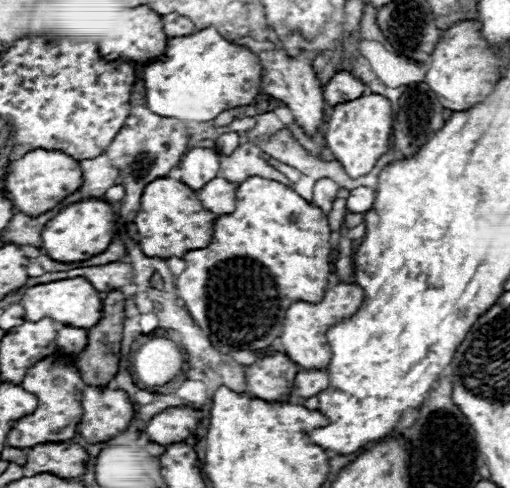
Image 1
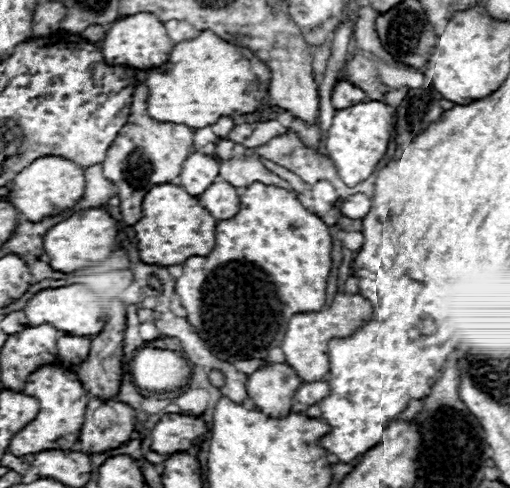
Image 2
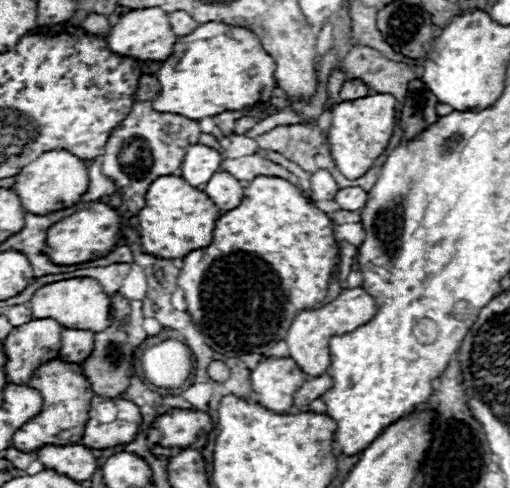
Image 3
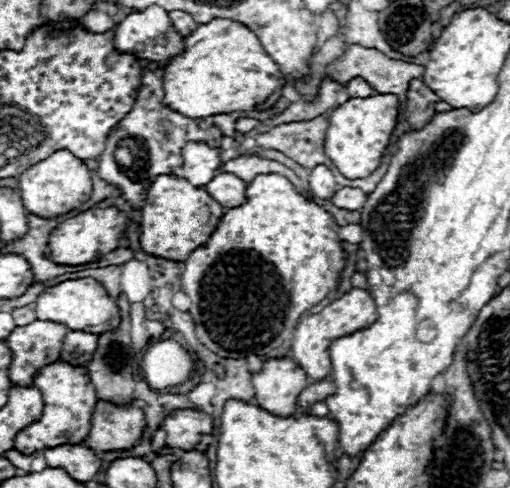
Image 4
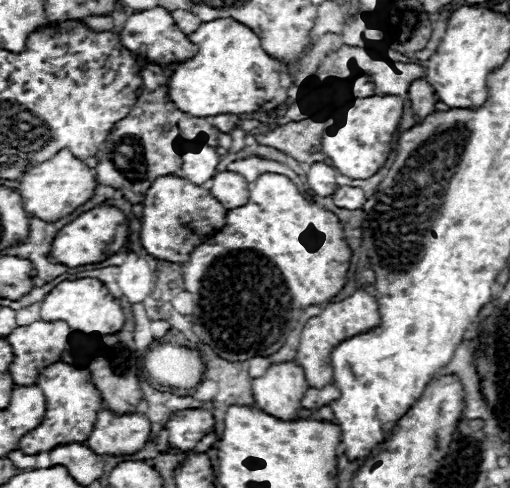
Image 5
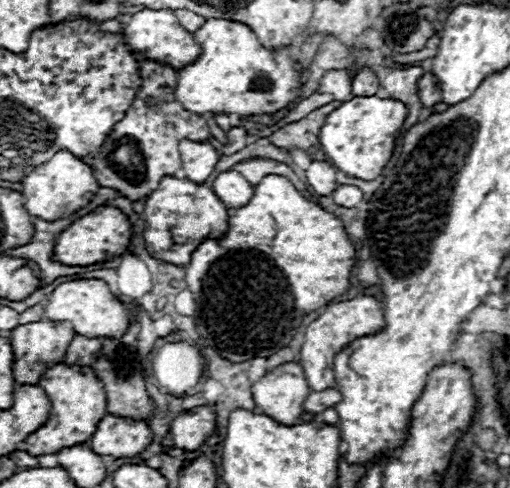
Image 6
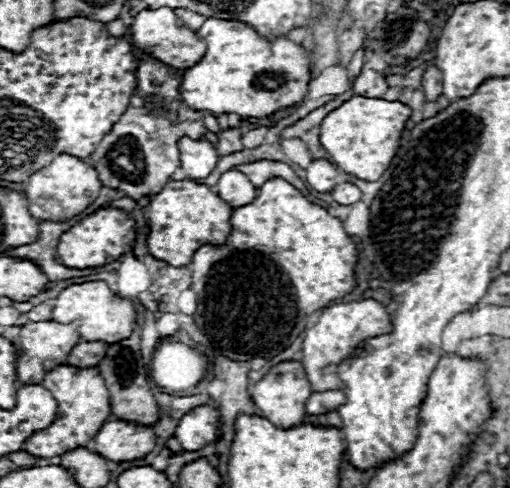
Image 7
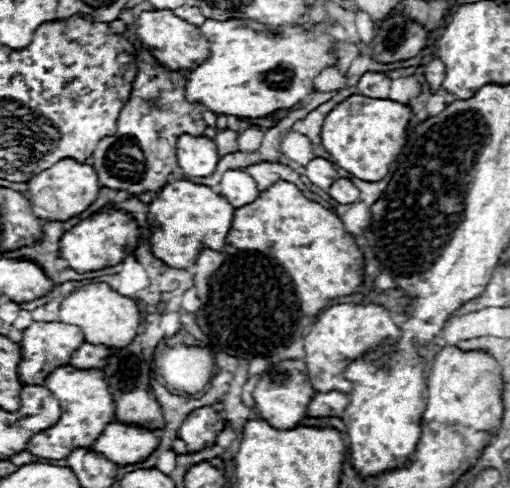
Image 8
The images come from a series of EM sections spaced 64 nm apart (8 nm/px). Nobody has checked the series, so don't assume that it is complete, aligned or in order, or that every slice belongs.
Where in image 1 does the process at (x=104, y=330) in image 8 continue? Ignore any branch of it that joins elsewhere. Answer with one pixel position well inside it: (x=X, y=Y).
(x=72, y=301)

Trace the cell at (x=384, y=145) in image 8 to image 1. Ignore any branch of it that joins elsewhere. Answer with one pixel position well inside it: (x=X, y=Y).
(x=359, y=132)

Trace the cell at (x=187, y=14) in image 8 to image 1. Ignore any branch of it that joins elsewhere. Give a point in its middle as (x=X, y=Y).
(x=174, y=26)

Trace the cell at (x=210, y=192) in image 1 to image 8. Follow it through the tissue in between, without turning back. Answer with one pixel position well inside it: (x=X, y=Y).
(x=237, y=187)

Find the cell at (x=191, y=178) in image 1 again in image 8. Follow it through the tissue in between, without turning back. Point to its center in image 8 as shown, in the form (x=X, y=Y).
(x=197, y=156)

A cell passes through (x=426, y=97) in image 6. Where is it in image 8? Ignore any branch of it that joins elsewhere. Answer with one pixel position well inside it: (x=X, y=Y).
(x=434, y=74)

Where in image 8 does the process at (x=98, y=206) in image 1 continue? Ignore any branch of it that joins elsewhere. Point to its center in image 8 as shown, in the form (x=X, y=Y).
(x=104, y=240)

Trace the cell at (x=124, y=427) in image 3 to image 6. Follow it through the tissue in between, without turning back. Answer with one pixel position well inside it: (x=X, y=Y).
(x=116, y=436)

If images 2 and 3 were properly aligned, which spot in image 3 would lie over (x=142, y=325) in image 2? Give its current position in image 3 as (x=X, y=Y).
(x=143, y=318)

